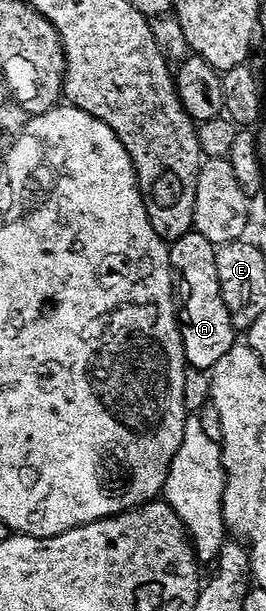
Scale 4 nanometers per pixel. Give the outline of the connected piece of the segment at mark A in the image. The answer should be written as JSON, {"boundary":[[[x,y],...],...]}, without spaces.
{"boundary":[[[194,228],[169,246],[183,355],[188,366],[206,372],[237,342],[235,325],[229,320],[229,308],[225,308],[225,300],[221,300],[221,284],[217,284],[215,248],[216,243],[205,240],[205,236],[198,234]]]}

